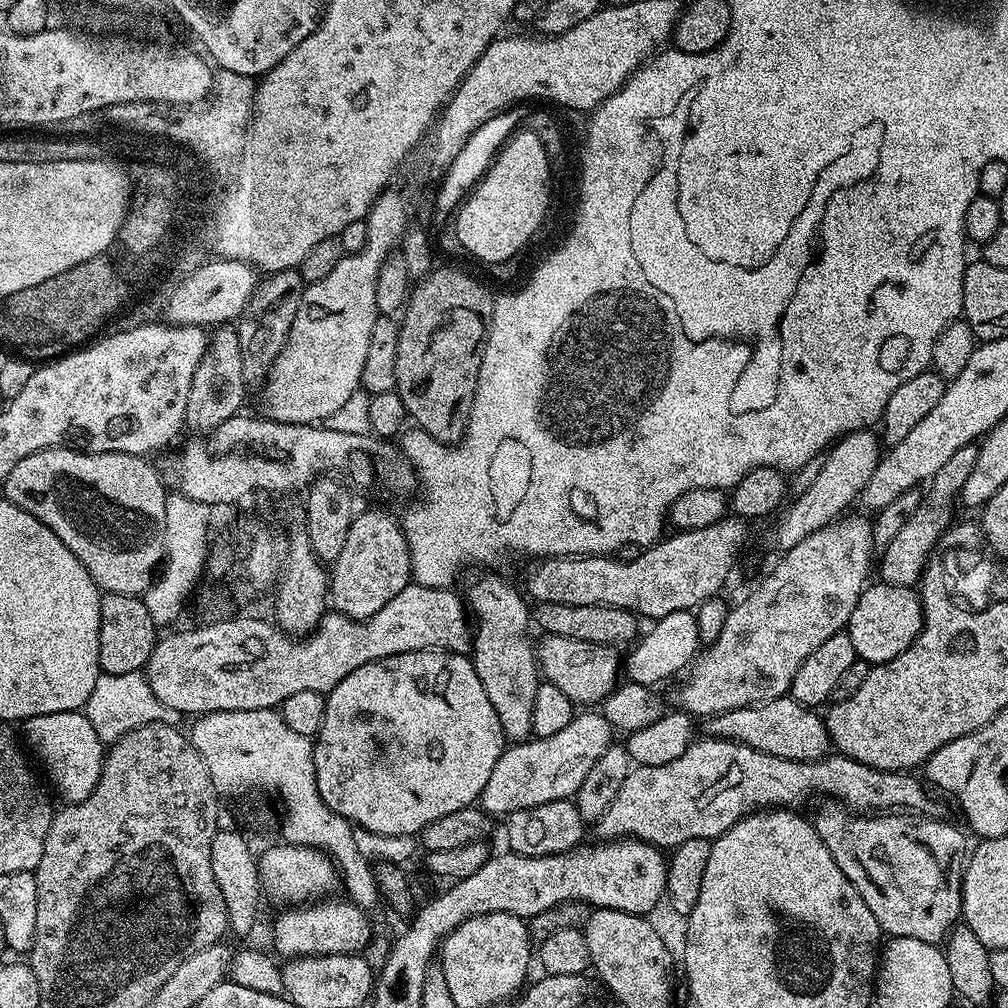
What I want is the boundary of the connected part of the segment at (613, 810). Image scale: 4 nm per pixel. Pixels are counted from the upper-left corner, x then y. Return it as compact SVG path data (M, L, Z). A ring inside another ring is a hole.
M697 739L681 757L666 762L665 765L633 767L626 782L622 782L622 790L618 790L618 798L614 798L610 810L606 810L604 817L598 821L598 828L604 835L601 837L635 838L655 844L661 850L671 850L682 842L690 842L690 838L713 841L734 827L742 817L750 816L757 810L799 809L799 804L806 803L819 792L825 792L828 795L825 797L839 802L856 814L888 814L893 810L924 814L929 811L929 789L925 781L919 775L916 777L916 774L878 770L839 754L819 760L787 760L759 752L745 744L738 744L735 740L703 739Z

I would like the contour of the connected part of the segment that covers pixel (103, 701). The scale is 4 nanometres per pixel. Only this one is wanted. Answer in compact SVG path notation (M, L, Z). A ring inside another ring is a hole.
M141 672L130 674L106 675L101 673L95 680L94 690L84 707L84 713L101 741L111 744L118 737L124 736L130 730L141 728L144 725L165 723L173 726L179 725L182 720L181 713L173 708L166 707L150 689L147 677Z

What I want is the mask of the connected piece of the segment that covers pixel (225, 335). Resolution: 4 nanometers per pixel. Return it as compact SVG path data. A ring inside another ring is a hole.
M217 327L208 337L208 349L206 354L202 354L202 362L198 362L198 370L194 370L194 382L190 382L190 398L186 406L187 427L207 434L237 415L243 409L240 407L244 404L244 387L244 363L235 327Z

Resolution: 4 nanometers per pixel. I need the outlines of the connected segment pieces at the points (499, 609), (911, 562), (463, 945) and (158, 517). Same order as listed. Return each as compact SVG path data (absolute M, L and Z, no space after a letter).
M500 576L478 577L466 595L466 604L474 621L470 659L508 742L524 742L532 736L534 694L542 683L534 655L534 640L528 637L530 604L522 592L521 596L514 585L507 584Z
M975 443L962 446L962 450L954 453L954 458L949 458L942 465L942 470L934 474L930 481L932 489L926 492L927 506L921 506L914 515L908 517L906 526L894 534L889 544L883 545L878 556L879 579L885 584L897 584L898 586L912 586L924 575L929 557L937 551L936 544L940 536L947 532L953 523L952 496L959 497L966 484L966 478L973 472L974 462L978 459L979 450Z
M487 912L481 916L470 918L466 922L462 922L453 930L449 936L445 936L438 949L438 962L442 966L442 970L446 974L446 982L450 986L450 994L459 1001L464 996L510 996L514 992L519 993L525 987L528 976L528 963L534 960L534 944L528 934L528 925L521 917L511 916L509 912Z
M72 446L44 448L40 452L22 458L22 462L18 462L18 466L14 466L14 470L10 470L10 475L6 477L6 482L2 485L2 496L3 499L14 502L14 506L26 510L26 514L34 514L34 518L38 518L38 522L50 526L50 530L54 530L54 534L58 534L58 538L62 538L62 542L74 553L78 562L82 562L82 566L86 566L86 570L92 576L92 581L97 588L114 594L143 597L144 592L151 587L165 558L166 500L169 495L159 471L155 467L151 468L147 464L148 462L143 456L131 456L125 452L85 452Z

